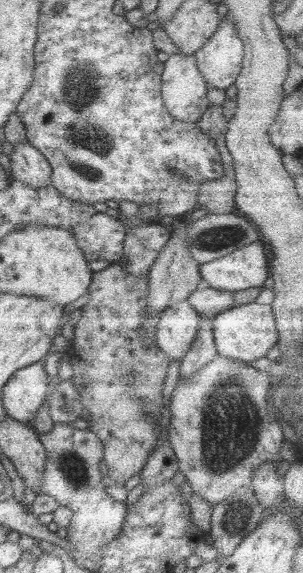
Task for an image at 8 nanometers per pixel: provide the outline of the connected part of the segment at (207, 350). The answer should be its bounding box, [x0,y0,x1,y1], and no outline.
[178,316,216,380]

